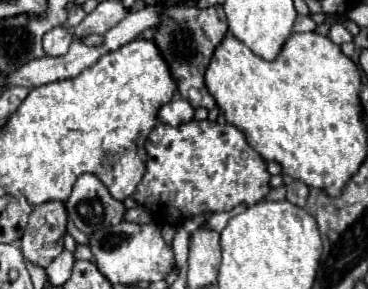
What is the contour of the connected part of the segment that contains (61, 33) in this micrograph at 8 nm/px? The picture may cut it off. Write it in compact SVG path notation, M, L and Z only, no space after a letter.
M56 26L44 34L42 46L48 56L62 56L62 54L66 54L72 40L74 40L72 34L64 26Z

